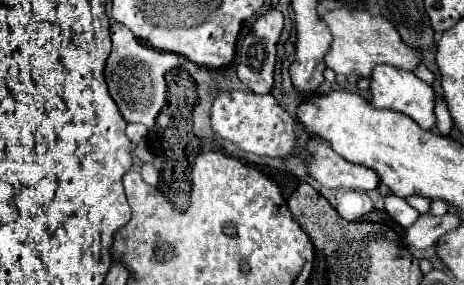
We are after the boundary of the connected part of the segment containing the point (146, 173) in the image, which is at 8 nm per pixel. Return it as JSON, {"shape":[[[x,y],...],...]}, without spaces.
{"shape":[[[143,164],[141,168],[141,174],[143,174],[143,180],[149,184],[149,186],[159,186],[159,180],[161,180],[161,174],[151,166],[151,164]]]}

